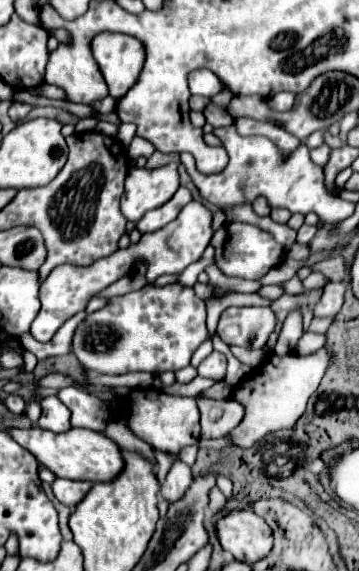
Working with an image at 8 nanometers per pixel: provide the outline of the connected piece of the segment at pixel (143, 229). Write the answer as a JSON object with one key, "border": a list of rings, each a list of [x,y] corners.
{"border":[[[180,187],[168,203],[164,203],[164,205],[158,207],[158,209],[148,211],[148,213],[136,223],[136,227],[140,229],[140,233],[152,233],[152,231],[164,227],[166,223],[174,221],[176,215],[180,213],[180,209],[182,209],[186,203],[190,203],[190,201],[192,201],[192,193],[190,193],[186,187]]]}

